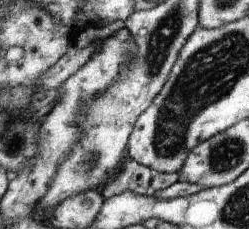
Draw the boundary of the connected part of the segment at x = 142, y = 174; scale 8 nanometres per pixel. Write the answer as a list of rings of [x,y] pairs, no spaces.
[[[128,157],[124,162],[124,167],[121,167],[121,171],[113,179],[109,179],[101,192],[105,199],[125,191],[134,191],[139,195],[150,194],[154,177],[155,171],[152,168]]]

